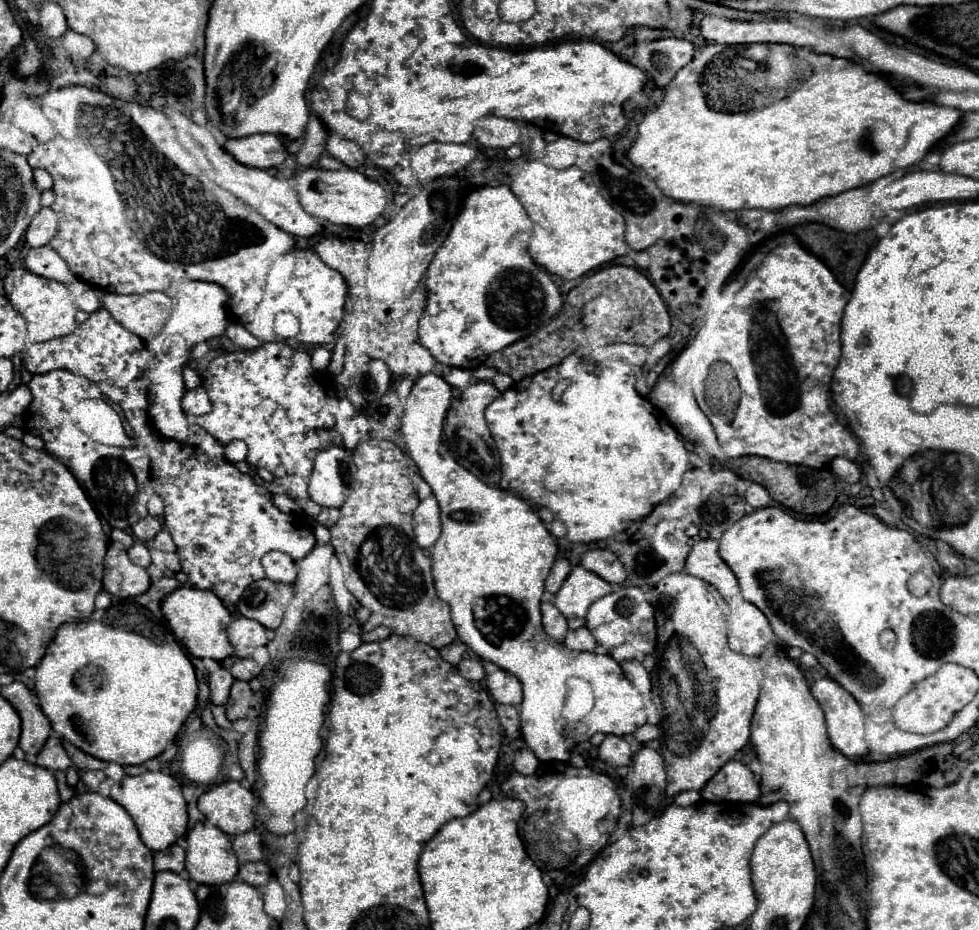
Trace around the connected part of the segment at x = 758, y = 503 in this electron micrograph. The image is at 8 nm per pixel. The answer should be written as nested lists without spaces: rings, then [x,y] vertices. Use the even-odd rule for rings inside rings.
[[[750,484],[748,490],[746,490],[744,500],[746,500],[750,506],[754,506],[754,508],[762,508],[762,506],[768,506],[768,504],[770,504],[770,496],[768,496],[766,488],[760,486],[760,484]]]

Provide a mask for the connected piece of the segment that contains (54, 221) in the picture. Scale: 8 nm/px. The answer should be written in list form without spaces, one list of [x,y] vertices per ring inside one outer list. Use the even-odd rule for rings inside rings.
[[[42,208],[42,212],[32,220],[26,242],[30,246],[46,246],[58,234],[58,216],[52,208]]]

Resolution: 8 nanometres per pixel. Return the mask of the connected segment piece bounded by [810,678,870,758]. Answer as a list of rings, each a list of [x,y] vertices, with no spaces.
[[[830,678],[816,680],[812,684],[810,692],[816,698],[816,702],[820,704],[820,708],[824,710],[826,724],[828,724],[828,736],[830,736],[832,746],[838,748],[848,758],[866,758],[866,756],[870,756],[870,748],[864,740],[864,712],[862,712],[860,704]]]

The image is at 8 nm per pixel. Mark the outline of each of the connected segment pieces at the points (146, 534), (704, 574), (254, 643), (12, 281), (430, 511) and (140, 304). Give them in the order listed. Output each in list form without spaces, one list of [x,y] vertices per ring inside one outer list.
[[[148,514],[148,516],[144,516],[142,520],[138,520],[132,526],[132,534],[134,534],[134,538],[138,538],[142,542],[148,542],[148,540],[152,540],[158,534],[160,528],[162,528],[162,522],[156,516]]]
[[[700,540],[688,558],[688,572],[712,584],[726,602],[740,596],[740,584],[730,566],[720,558],[714,540]]]
[[[236,618],[228,628],[230,642],[236,648],[236,654],[238,656],[250,656],[254,652],[254,648],[268,644],[264,630],[266,628],[262,624],[258,624],[256,620]]]
[[[16,268],[10,272],[10,276],[6,280],[6,292],[8,292],[8,298],[14,304],[14,308],[18,308],[28,322],[28,340],[30,342],[42,342],[42,340],[50,340],[50,338],[68,336],[76,330],[78,306],[74,304],[66,284],[42,278],[30,270]]]
[[[428,496],[420,502],[420,506],[414,512],[414,536],[420,548],[428,550],[436,544],[440,538],[442,526],[440,526],[440,508],[438,500],[434,496]]]
[[[146,292],[144,296],[104,294],[102,304],[124,328],[142,340],[154,338],[172,316],[172,298],[164,292]]]

